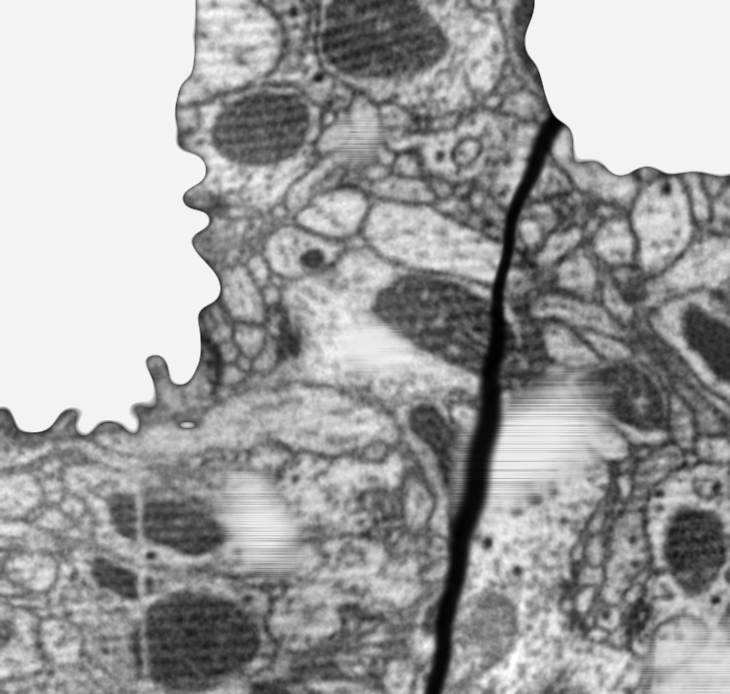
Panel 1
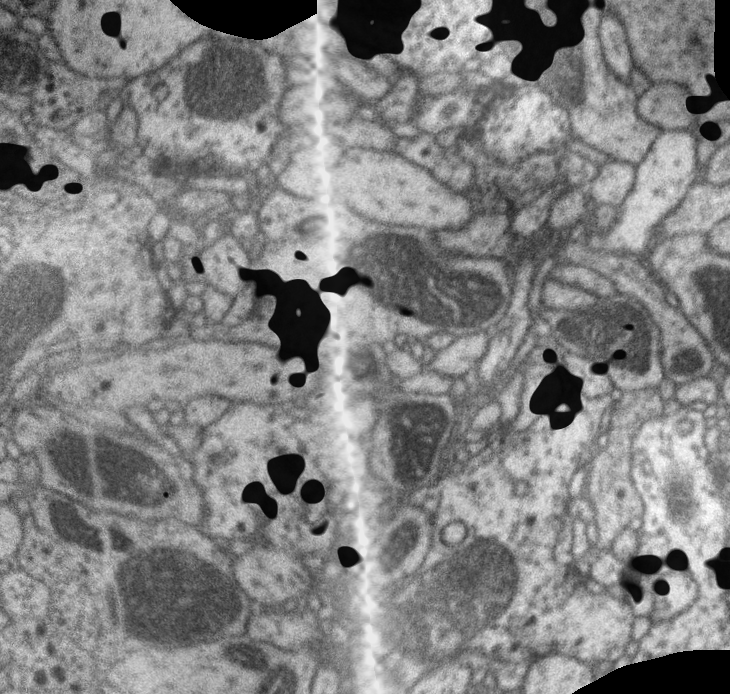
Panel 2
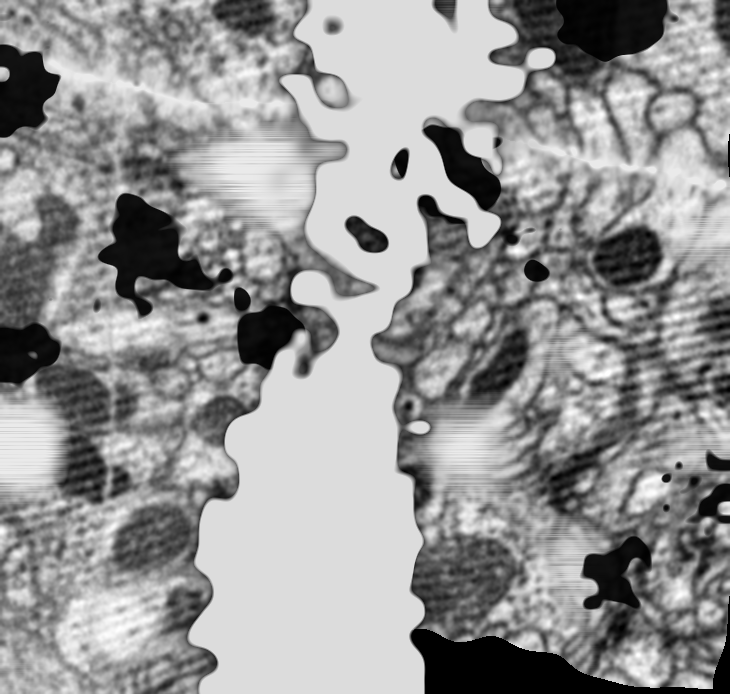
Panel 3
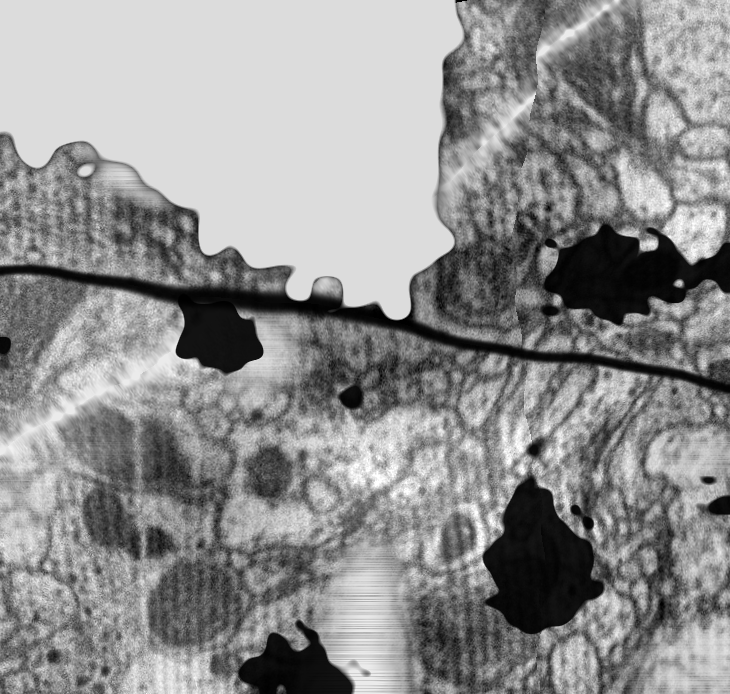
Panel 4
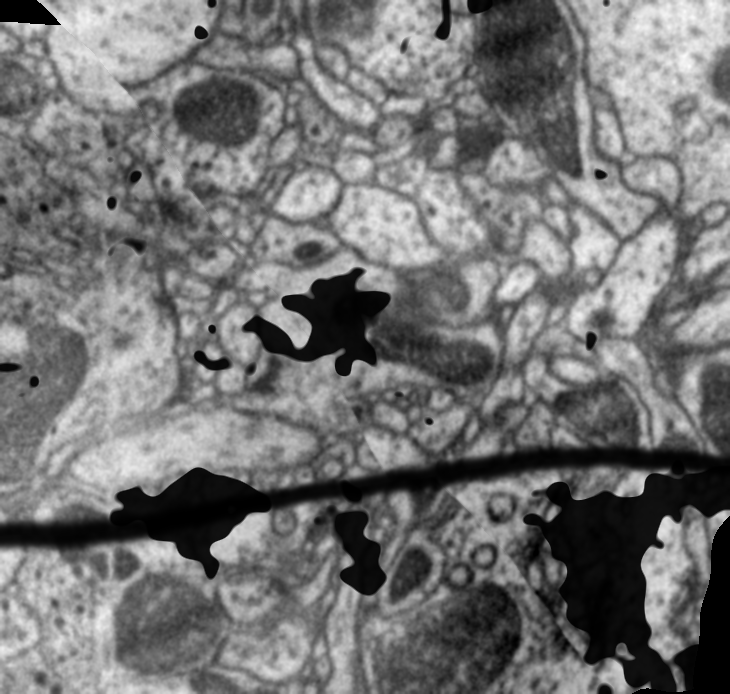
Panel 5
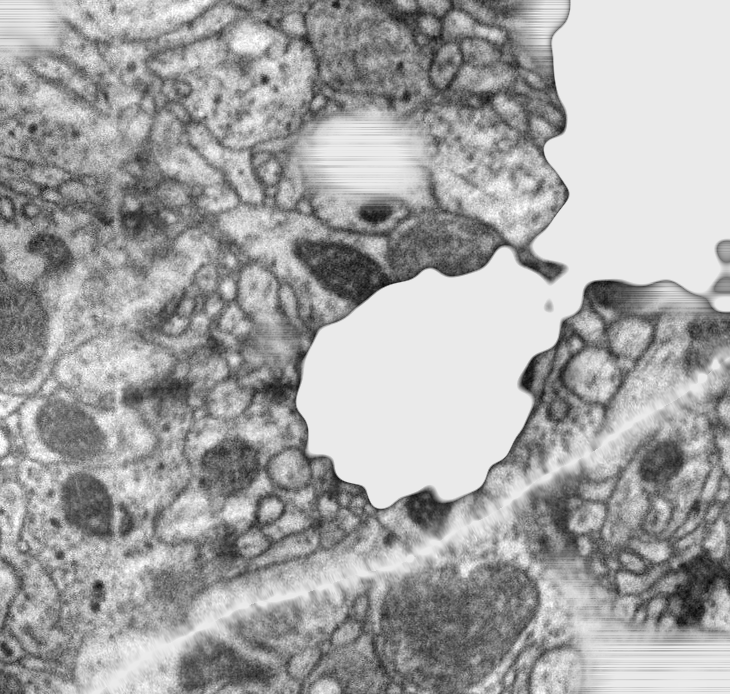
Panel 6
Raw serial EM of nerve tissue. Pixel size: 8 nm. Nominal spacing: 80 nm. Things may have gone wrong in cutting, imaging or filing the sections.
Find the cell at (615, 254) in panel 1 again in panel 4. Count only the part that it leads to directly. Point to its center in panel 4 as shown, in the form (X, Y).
(646, 195)

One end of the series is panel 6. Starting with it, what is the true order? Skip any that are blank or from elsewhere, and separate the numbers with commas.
6, 3, 4, 5, 2, 1

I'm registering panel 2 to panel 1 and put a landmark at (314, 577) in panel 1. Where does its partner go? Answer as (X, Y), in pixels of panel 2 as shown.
(279, 535)

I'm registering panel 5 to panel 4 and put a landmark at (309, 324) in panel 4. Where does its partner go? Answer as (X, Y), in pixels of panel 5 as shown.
(267, 409)

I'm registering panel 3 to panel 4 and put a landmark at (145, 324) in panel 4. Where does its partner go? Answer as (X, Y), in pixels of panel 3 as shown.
(140, 288)

